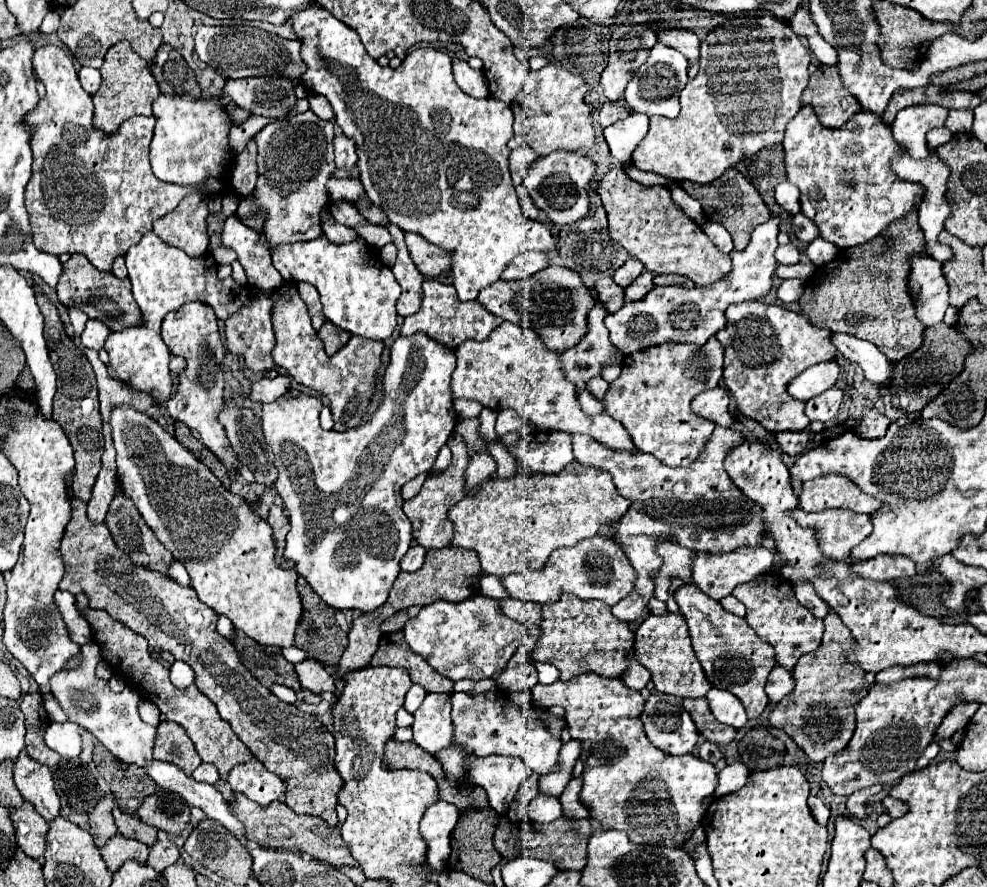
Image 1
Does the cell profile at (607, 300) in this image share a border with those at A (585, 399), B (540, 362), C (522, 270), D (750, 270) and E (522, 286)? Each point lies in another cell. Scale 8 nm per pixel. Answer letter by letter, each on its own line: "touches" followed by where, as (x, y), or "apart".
A: apart
B: apart
C: apart
D: touches (618, 310)
E: touches (593, 295)

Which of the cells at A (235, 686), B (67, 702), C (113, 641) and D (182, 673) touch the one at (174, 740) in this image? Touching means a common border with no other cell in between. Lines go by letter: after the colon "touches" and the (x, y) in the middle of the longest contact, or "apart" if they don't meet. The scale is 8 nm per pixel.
A: apart
B: touches (155, 741)
C: touches (187, 736)
D: apart

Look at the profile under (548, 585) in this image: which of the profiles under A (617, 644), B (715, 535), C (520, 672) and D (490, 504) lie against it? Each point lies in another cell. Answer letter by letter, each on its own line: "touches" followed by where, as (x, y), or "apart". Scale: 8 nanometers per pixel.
A: touches (579, 598)
B: touches (627, 560)
C: apart
D: touches (547, 559)

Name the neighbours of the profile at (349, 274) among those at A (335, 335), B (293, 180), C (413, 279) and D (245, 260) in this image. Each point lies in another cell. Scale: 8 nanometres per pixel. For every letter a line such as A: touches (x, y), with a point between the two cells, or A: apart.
A: touches (338, 326)
B: touches (297, 241)
C: touches (400, 290)
D: touches (275, 267)

